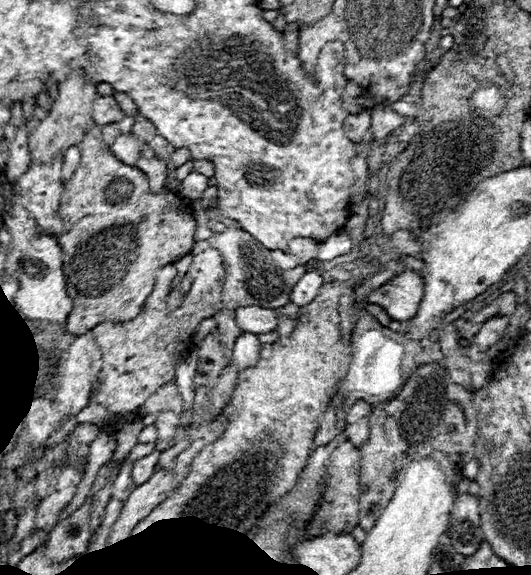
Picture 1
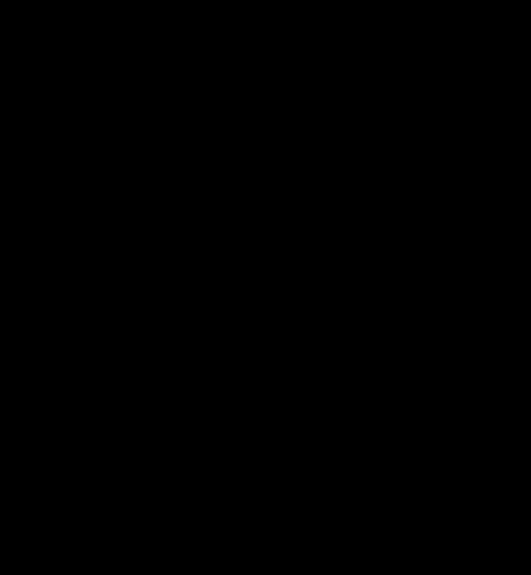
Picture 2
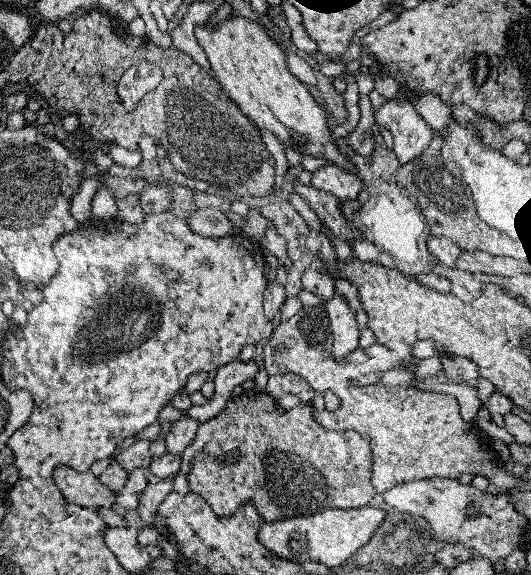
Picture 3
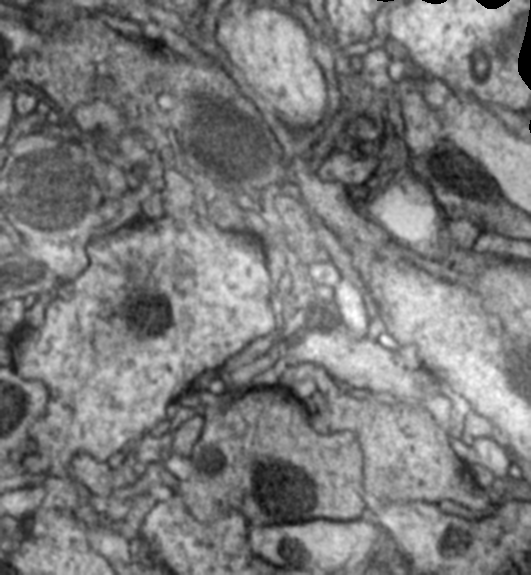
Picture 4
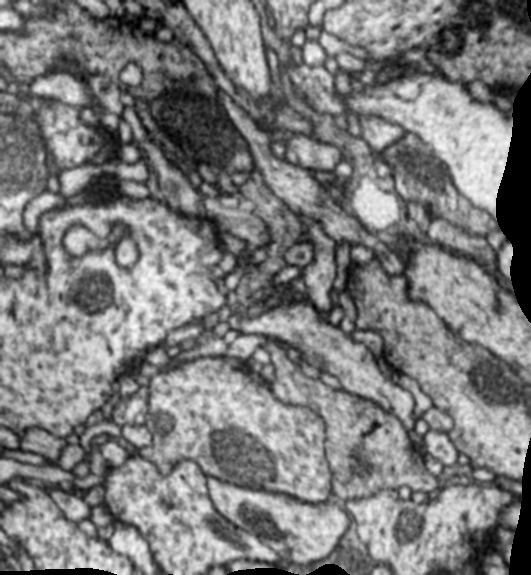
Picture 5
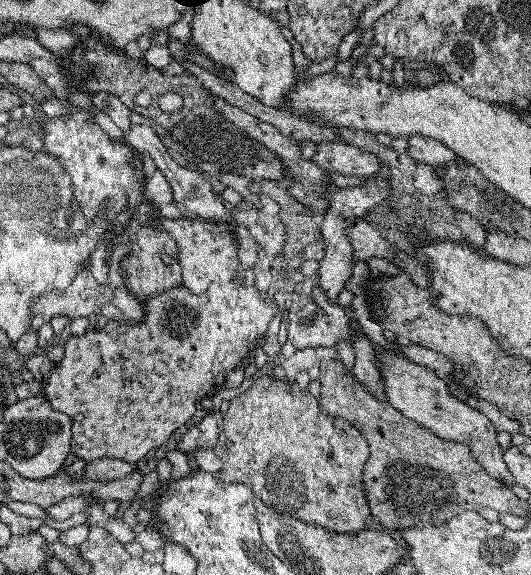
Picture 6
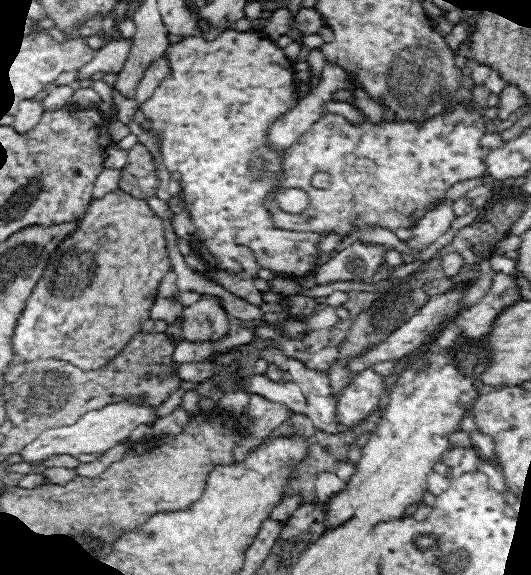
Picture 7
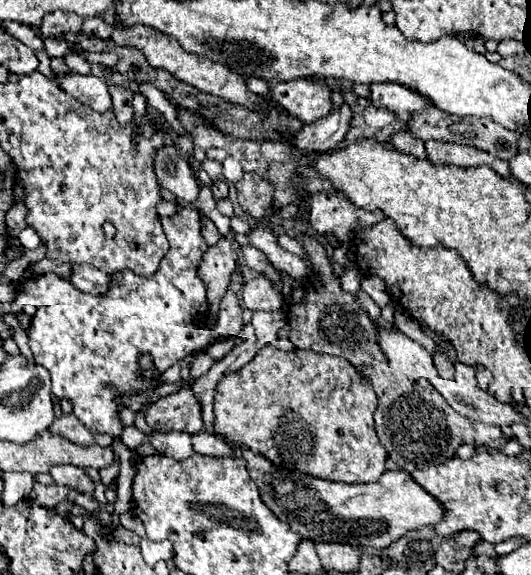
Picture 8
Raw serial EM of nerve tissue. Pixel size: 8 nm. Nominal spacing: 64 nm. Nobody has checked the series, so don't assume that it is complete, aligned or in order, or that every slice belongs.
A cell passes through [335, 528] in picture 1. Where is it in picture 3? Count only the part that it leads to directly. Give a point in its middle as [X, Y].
[471, 261]

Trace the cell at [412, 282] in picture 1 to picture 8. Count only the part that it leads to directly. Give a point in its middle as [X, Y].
[310, 99]

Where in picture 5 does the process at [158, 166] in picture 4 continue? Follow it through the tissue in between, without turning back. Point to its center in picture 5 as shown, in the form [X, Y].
[54, 85]

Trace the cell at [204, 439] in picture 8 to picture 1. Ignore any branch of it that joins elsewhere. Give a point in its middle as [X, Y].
[126, 147]

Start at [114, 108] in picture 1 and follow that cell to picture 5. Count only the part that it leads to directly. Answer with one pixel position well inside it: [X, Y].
[73, 455]

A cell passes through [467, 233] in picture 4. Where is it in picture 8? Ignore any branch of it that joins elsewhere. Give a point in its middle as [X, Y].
[404, 142]

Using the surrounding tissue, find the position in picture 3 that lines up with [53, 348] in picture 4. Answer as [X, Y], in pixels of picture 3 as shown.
[41, 359]

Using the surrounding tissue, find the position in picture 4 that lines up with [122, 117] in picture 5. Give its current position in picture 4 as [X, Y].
[162, 142]

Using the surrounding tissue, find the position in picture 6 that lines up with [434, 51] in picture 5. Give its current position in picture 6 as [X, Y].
[454, 65]

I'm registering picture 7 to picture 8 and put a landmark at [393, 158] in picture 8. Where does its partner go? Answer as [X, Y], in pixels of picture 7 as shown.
[283, 489]

